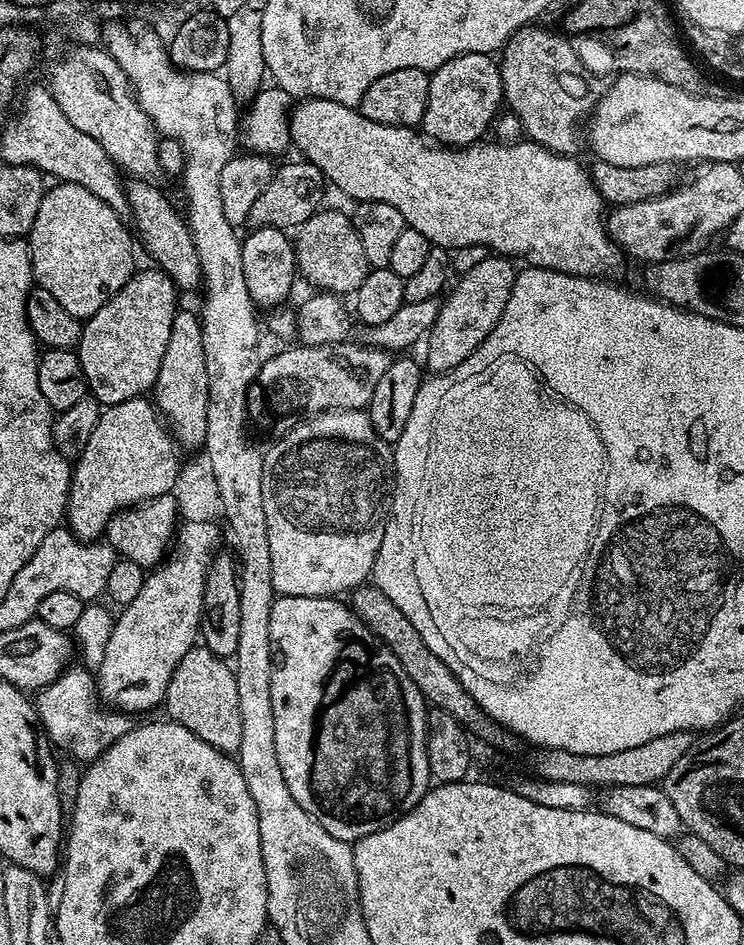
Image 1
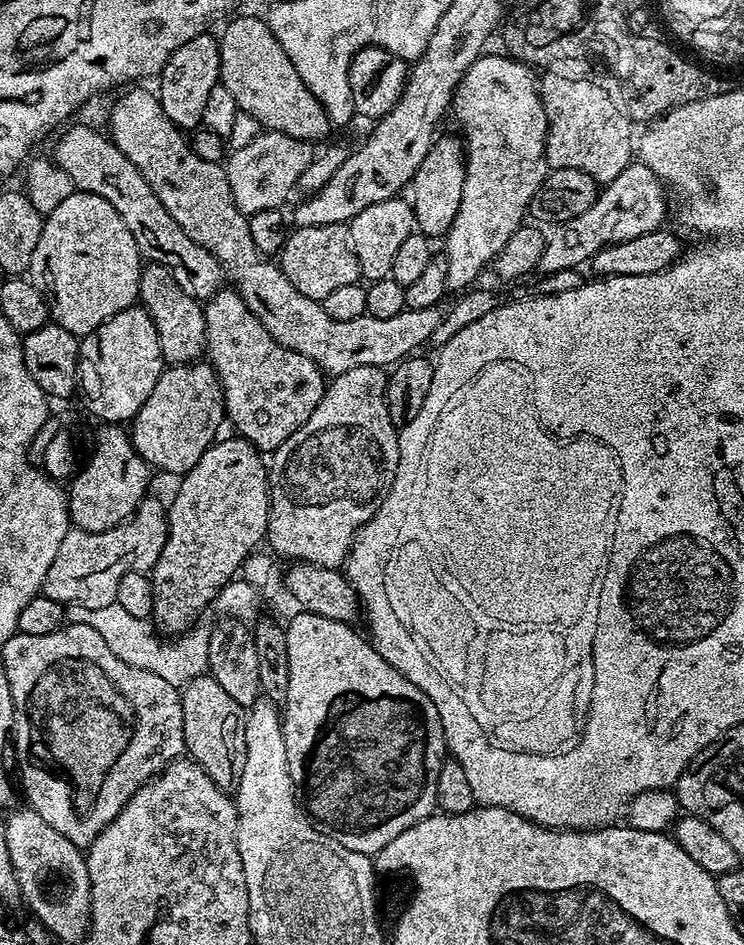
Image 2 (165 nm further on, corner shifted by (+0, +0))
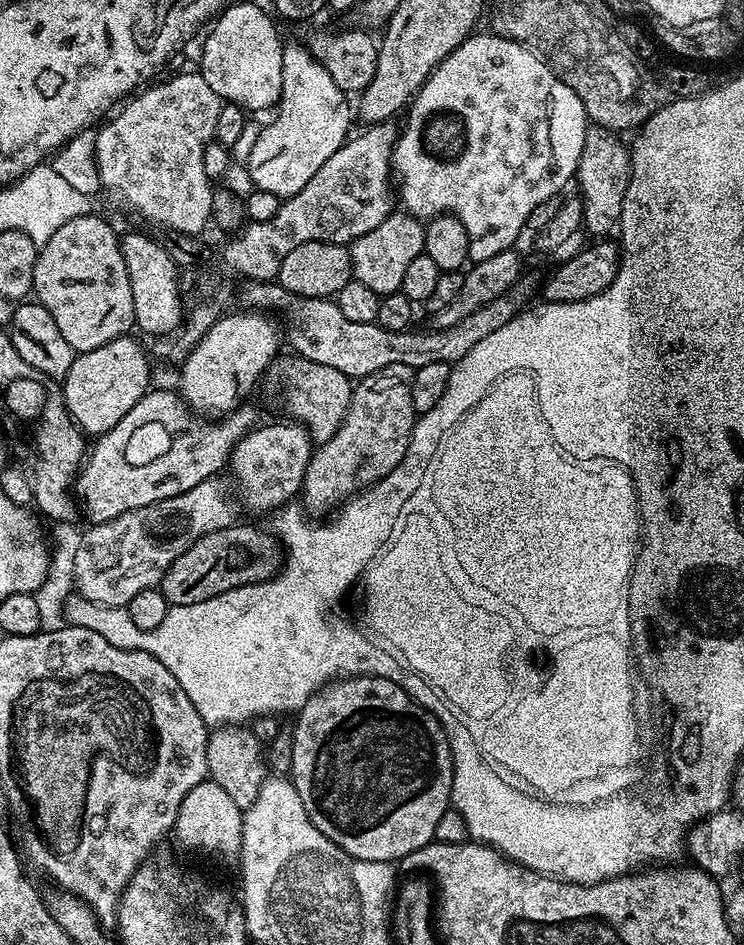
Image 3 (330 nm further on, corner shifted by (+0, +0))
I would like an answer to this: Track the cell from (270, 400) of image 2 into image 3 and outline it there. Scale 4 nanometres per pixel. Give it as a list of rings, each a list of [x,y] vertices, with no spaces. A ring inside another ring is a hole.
[[[295,354],[283,356],[269,365],[266,380],[272,383],[274,391],[280,392],[284,412],[288,415],[285,417],[306,429],[312,437],[313,445],[330,442],[330,438],[334,438],[336,431],[344,424],[352,401],[353,381],[342,374],[342,370],[334,370],[334,366],[322,366]]]

